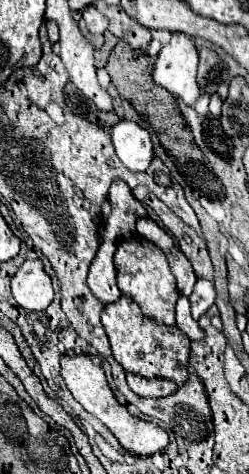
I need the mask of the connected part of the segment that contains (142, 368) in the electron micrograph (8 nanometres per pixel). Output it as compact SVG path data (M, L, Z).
M121 295L115 303L109 303L103 307L101 325L109 337L115 361L125 371L143 375L147 379L151 379L151 377L173 379L177 385L183 385L187 381L189 337L177 325L163 327L163 323L157 323L155 319L145 319L145 315L141 315L141 309L137 307L137 303L133 299L129 299L127 295Z

